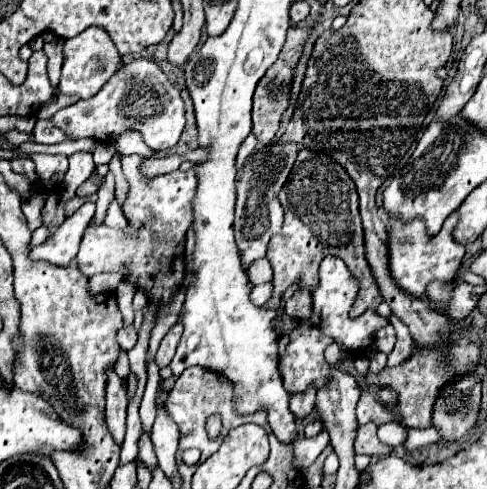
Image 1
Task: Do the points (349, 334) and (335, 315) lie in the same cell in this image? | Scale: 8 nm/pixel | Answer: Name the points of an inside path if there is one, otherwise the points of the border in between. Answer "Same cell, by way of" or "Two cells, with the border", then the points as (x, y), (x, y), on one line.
Same cell, by way of (336, 330)

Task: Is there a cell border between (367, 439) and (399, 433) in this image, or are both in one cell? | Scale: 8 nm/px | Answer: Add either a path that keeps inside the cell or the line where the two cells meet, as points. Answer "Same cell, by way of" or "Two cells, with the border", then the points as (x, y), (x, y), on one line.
Two cells, with the border (378, 425), (377, 436), (379, 437), (379, 440), (383, 444), (390, 446), (392, 449)

